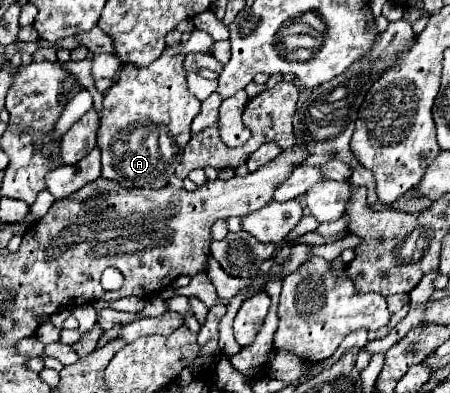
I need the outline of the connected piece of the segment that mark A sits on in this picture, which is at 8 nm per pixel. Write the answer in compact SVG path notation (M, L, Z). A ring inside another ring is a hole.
M181 44L165 46L163 54L145 68L125 64L117 84L105 94L103 118L97 134L97 146L101 148L103 178L119 182L123 188L163 188L175 174L181 162L183 148L191 140L191 122L201 110L201 102L187 88L187 72L183 68L185 54Z

